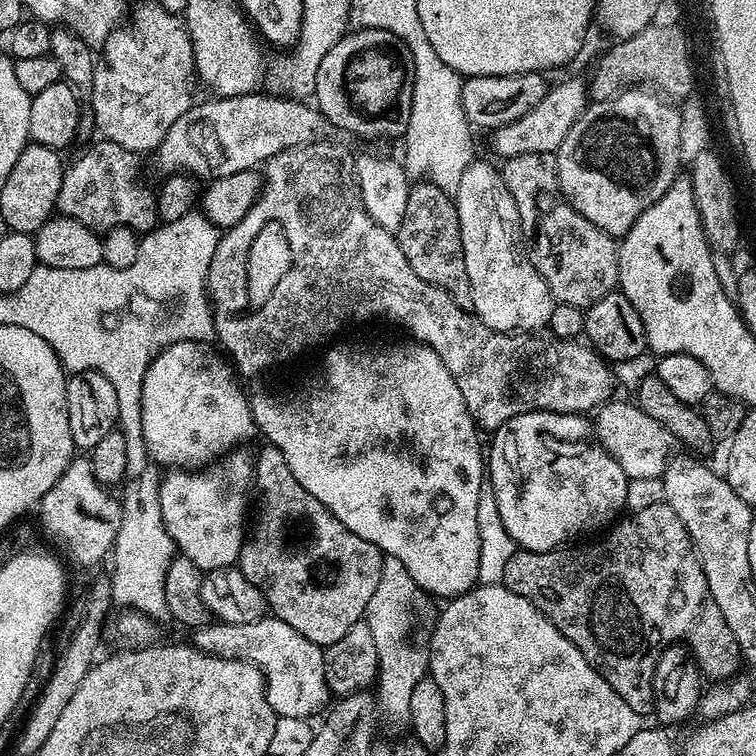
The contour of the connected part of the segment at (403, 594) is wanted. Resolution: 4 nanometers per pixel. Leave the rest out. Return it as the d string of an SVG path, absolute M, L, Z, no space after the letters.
M385 556L382 566L382 576L379 578L378 587L374 592L370 602L367 603L364 623L370 626L370 632L374 637L374 646L377 647L379 658L379 670L377 672L376 687L374 695L376 697L377 715L381 723L394 731L391 733L400 734L402 730L407 731L410 726L410 703L411 695L414 694L414 688L420 680L425 679L428 672L428 651L425 647L414 646L407 641L412 630L412 612L410 608L413 606L416 596L418 597L418 589L410 578L409 571L398 558L393 556Z

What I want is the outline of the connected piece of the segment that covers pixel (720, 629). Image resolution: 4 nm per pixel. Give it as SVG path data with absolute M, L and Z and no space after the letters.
M666 503L646 506L646 510L633 512L627 518L629 520L621 519L615 525L617 528L605 540L600 540L597 544L588 544L585 548L561 546L555 552L526 552L517 550L510 558L510 562L506 562L506 574L502 582L510 590L514 590L514 594L522 594L522 598L526 598L526 602L533 604L544 617L550 622L554 622L557 630L566 638L570 638L570 642L574 642L574 646L578 646L578 650L582 650L586 662L590 662L590 666L594 666L598 670L598 674L602 674L602 678L606 678L606 682L610 682L610 686L614 691L630 706L630 710L634 710L640 717L644 718L647 717L647 712L649 715L654 708L652 679L654 678L654 670L656 669L658 658L666 649L679 644L687 646L692 655L695 656L701 673L707 679L709 676L709 681L712 682L727 680L737 675L741 671L740 668L742 668L742 657L738 642L734 642L734 634L730 634L730 626L726 626L726 618L722 618L722 610L718 610L718 602L714 602L714 598L708 592L706 574L702 570L696 551L692 549L692 543L686 534L686 526L682 526L682 518L678 518L678 514L674 514L672 507Z

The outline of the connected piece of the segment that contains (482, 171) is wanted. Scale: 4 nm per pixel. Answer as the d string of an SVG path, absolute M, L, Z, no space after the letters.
M480 158L473 159L472 165L462 174L458 186L454 190L456 209L458 210L458 226L462 230L462 254L466 258L466 275L470 277L470 290L472 291L471 311L481 320L487 328L493 328L496 332L535 332L543 329L550 322L550 314L554 307L554 301L542 274L538 274L536 267L532 265L526 251L526 236L523 236L520 223L520 207L516 205L515 198L510 194L506 186L501 169Z

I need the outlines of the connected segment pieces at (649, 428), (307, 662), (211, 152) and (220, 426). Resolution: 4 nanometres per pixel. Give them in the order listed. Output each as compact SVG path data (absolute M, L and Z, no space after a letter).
M613 398L600 405L594 412L594 431L596 439L627 474L634 478L661 478L674 452L674 441L662 425L650 414L646 414L635 402L628 404L619 398Z
M271 614L265 615L258 622L245 624L209 622L195 629L194 636L195 647L209 656L224 656L227 660L242 659L259 668L268 685L268 701L277 717L308 720L324 703L329 703L330 689L328 672L324 668L324 648L302 638L294 626L286 626L286 622Z
M257 90L250 94L242 94L241 96L221 96L219 98L211 98L212 100L204 100L193 103L190 110L186 110L186 114L182 114L182 118L178 118L178 122L174 122L174 126L170 126L169 133L166 138L162 138L162 142L157 146L154 159L156 164L161 168L161 173L164 174L191 174L197 178L205 178L209 181L222 178L224 175L237 174L238 171L250 171L252 169L259 169L272 156L277 156L282 150L290 150L297 148L303 144L314 144L318 140L323 140L329 135L330 125L328 119L321 114L320 109L313 106L311 103L295 98L289 98L283 94L275 94L276 96L267 96L264 90Z
M179 340L176 344L170 344L168 347L162 348L159 354L152 359L150 366L146 370L146 378L142 382L142 434L146 438L146 446L150 450L152 461L159 466L163 466L165 469L199 470L227 456L237 446L244 446L244 443L252 435L254 437L257 435L258 429L252 417L249 393L247 391L244 393L240 389L239 382L241 383L241 381L238 379L233 365L223 355L220 355L221 357L216 356L217 349L215 347L212 349L210 345L211 343L201 342L199 340Z

